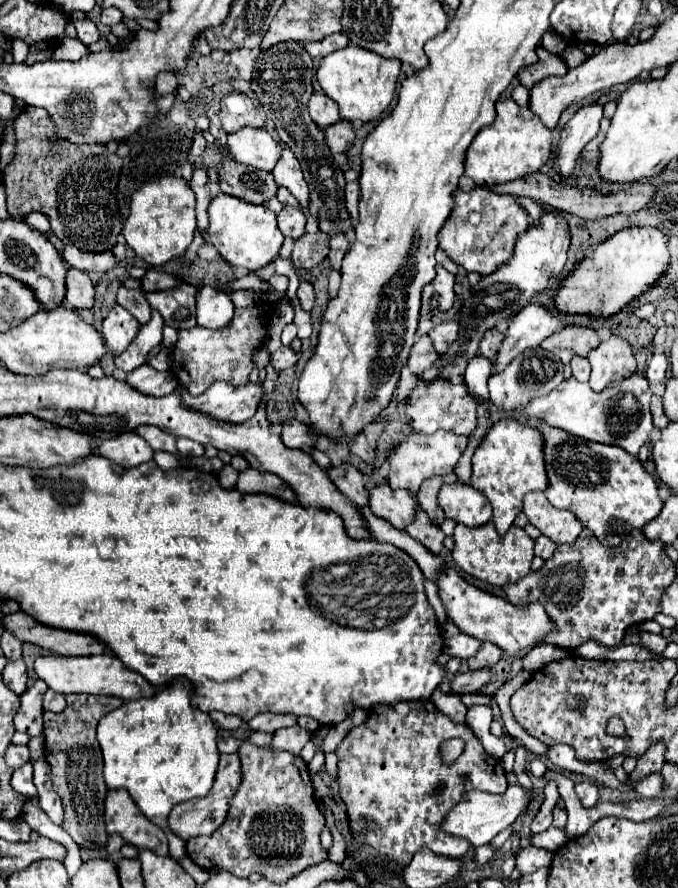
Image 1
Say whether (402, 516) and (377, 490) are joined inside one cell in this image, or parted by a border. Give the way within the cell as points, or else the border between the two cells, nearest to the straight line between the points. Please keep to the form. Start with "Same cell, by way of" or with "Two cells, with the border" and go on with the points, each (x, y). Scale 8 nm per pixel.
Same cell, by way of (391, 504)

